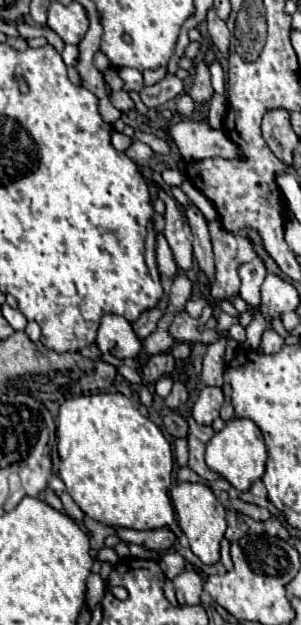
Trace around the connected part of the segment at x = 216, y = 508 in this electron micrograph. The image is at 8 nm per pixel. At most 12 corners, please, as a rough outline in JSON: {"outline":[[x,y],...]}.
{"outline":[[204,483],[170,489],[178,525],[206,565],[220,561],[226,511]]}

